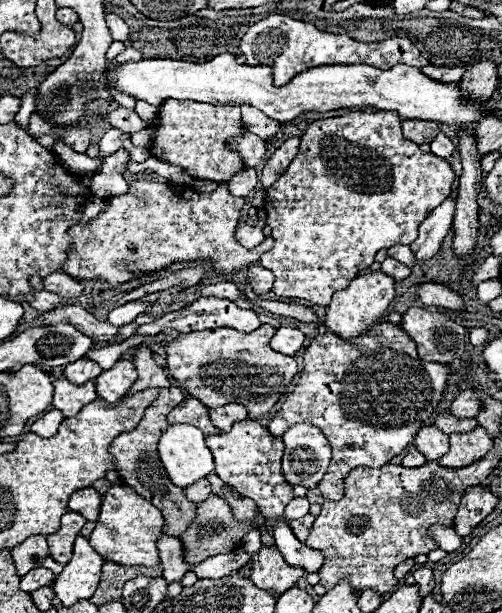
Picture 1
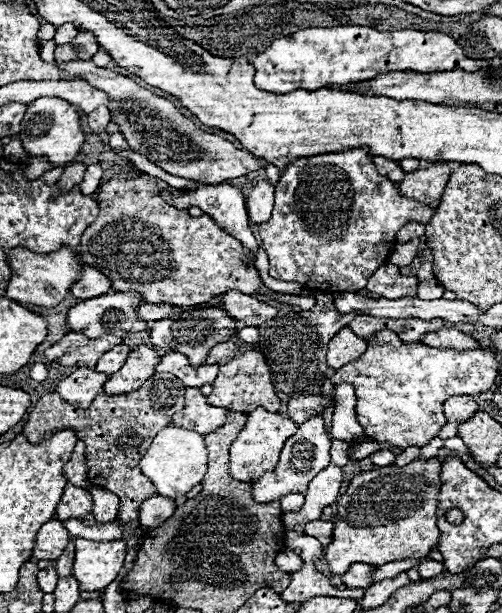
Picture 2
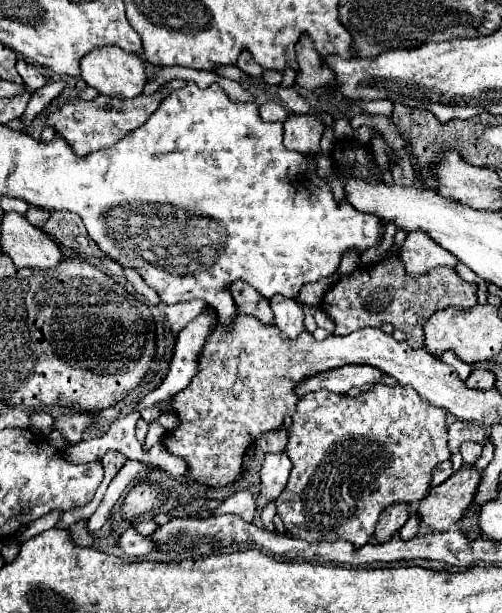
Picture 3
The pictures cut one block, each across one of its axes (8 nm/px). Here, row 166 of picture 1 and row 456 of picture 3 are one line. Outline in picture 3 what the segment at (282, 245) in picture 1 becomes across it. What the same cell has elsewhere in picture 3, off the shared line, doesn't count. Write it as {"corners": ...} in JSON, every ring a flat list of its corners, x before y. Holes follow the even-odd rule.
{"corners":[[374,384,360,396,342,396,328,390,310,392,300,398,288,430,286,454,292,460,288,486,276,500,278,514,290,536,306,542,348,540,354,548,370,542,378,516,394,502,420,502,432,482,436,464,450,460,446,414,424,402,410,386]]}

